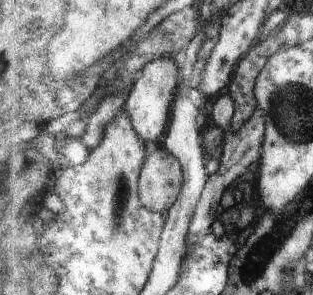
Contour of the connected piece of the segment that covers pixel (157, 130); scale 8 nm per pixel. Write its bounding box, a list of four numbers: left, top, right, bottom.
[125,58,179,147]

